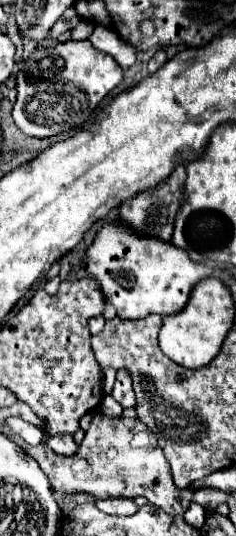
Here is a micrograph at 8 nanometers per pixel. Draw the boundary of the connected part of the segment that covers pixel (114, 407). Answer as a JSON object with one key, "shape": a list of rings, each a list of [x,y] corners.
{"shape":[[[105,395],[103,403],[97,407],[97,413],[101,413],[101,415],[105,415],[105,417],[115,419],[115,417],[121,417],[123,409],[119,407],[119,403],[117,403],[117,401],[115,401],[111,395]]]}

